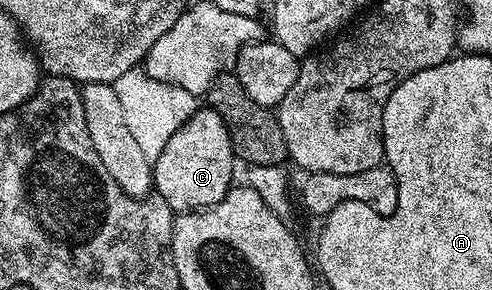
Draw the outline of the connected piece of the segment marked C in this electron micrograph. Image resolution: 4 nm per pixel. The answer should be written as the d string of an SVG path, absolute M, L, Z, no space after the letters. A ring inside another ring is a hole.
M199 108L188 122L173 132L173 136L169 136L165 152L157 156L153 164L153 190L163 197L173 212L203 210L227 195L233 185L231 177L235 174L235 166L237 159L221 116L216 110Z

